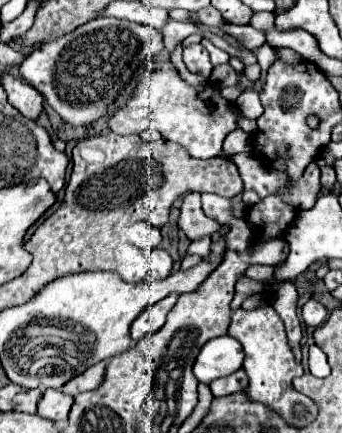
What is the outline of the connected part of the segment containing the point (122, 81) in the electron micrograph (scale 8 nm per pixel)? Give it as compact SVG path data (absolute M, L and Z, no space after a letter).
M96 17L70 35L34 49L20 65L20 77L44 95L64 123L82 127L110 115L122 89L162 51L162 35L156 29L116 17Z

